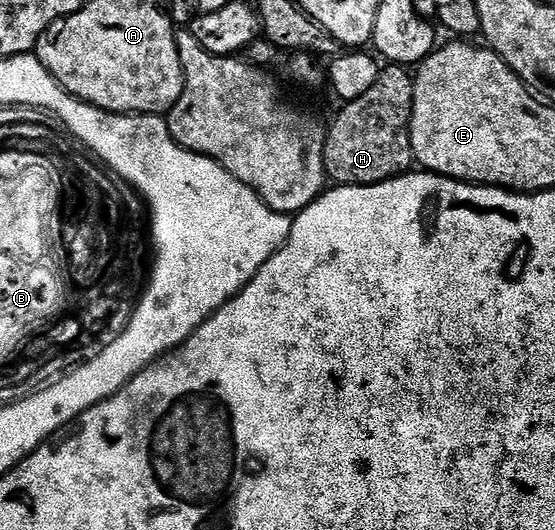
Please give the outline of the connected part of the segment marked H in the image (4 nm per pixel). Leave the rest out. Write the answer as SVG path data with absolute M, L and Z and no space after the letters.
M384 66L381 67L378 74L378 82L374 82L374 86L370 86L370 90L366 90L366 94L362 94L362 98L354 98L347 101L343 105L344 108L329 123L326 128L324 137L324 170L327 179L336 186L351 186L353 184L381 184L383 180L392 180L395 176L405 175L413 167L414 157L412 154L412 135L410 134L410 126L412 125L412 103L414 102L414 76L407 67L404 66Z

